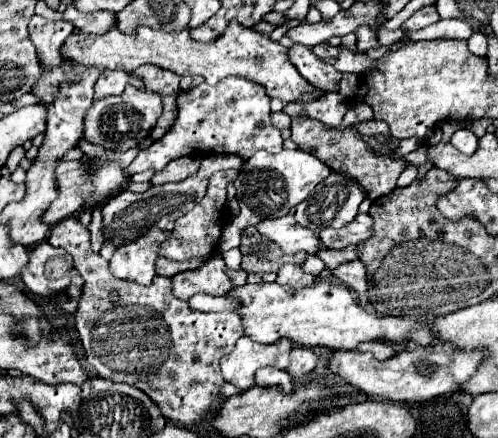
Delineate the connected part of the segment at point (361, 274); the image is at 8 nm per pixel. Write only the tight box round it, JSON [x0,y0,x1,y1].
[333,259,369,295]

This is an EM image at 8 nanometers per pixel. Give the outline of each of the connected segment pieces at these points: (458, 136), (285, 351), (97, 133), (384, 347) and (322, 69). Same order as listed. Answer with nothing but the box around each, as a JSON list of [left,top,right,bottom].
[[451,129,479,155],[221,335,291,391],[83,85,163,151],[357,341,395,361],[289,43,341,91]]

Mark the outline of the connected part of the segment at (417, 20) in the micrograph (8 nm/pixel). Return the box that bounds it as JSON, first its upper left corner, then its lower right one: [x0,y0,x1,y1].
[403,5,439,31]

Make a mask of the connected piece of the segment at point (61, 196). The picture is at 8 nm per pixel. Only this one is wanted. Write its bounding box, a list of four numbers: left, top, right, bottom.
[41,161,91,225]

